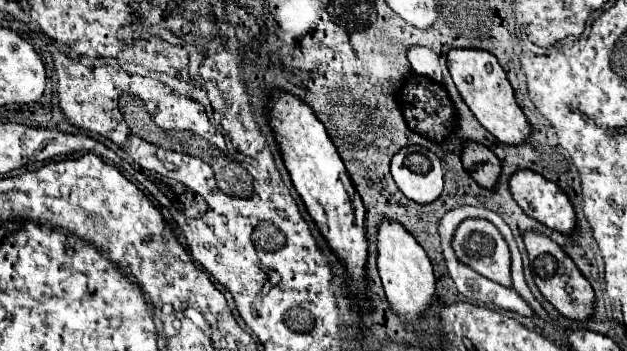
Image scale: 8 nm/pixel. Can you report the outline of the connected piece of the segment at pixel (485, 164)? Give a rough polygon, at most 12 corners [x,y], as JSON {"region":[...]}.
{"region":[[468,142],[462,164],[482,188],[496,190],[502,164],[486,146]]}

